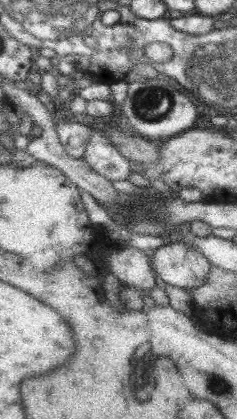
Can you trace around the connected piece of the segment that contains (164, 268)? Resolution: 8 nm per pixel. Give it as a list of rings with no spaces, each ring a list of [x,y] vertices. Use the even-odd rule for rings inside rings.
[[[172,238],[157,247],[148,258],[159,284],[185,289],[204,283],[211,266],[196,248]]]

